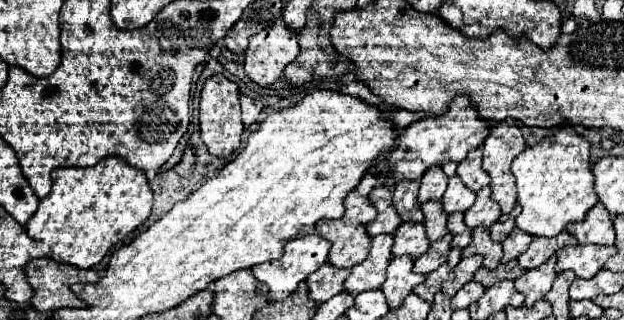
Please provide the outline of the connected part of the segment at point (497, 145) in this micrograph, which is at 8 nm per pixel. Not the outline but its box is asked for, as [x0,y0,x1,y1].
[483,122,527,214]

